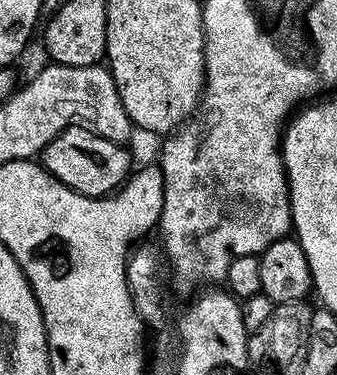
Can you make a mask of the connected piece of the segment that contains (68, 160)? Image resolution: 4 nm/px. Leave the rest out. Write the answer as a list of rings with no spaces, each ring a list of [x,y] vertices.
[[[67,128],[55,136],[43,152],[39,163],[58,182],[83,196],[107,196],[115,193],[133,171],[132,156],[122,144],[110,142],[88,128]]]

